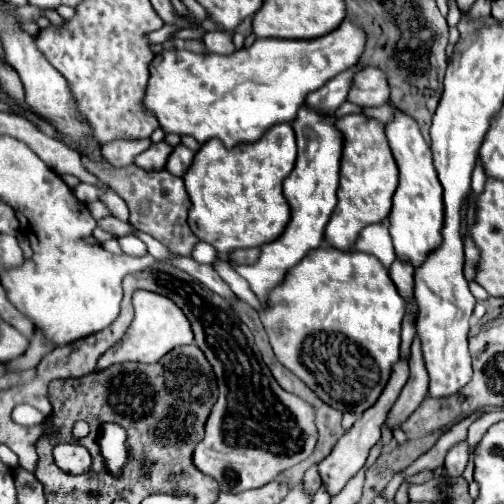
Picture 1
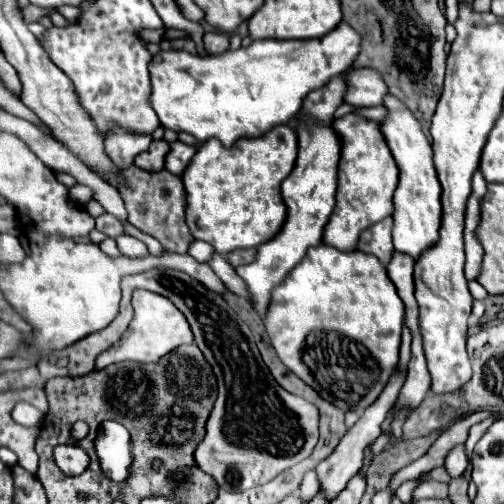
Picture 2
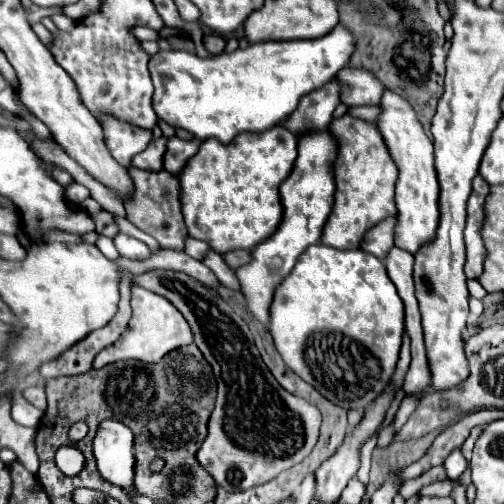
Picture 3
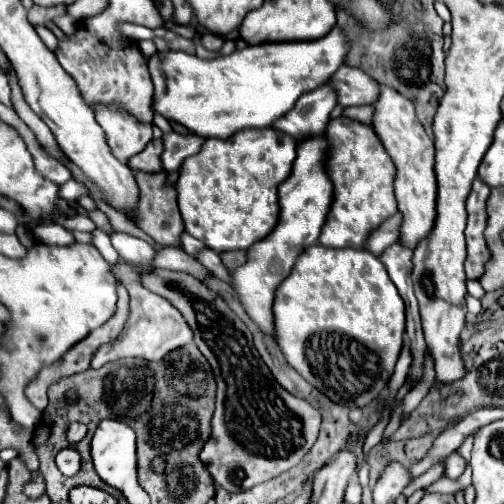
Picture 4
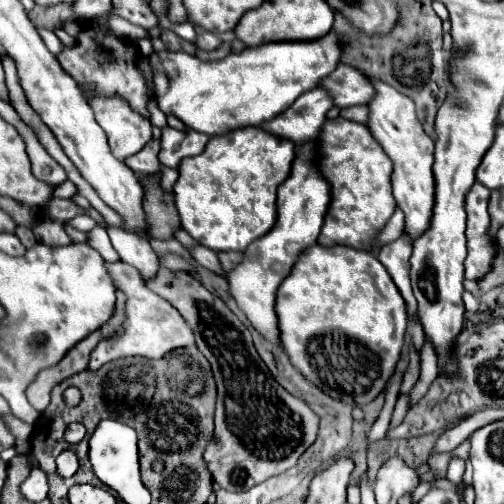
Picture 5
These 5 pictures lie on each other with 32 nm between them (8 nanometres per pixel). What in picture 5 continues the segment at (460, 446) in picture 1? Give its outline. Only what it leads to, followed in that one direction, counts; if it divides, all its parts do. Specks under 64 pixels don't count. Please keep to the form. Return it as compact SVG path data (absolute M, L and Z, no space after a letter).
M452 458L448 462L448 470L446 470L446 478L454 484L460 484L462 480L462 474L464 474L464 460L462 458Z

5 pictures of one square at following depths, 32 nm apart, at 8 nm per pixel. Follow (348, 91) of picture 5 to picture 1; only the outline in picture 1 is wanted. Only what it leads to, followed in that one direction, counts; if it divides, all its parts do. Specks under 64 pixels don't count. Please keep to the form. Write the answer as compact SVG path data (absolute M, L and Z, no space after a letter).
M364 68L354 76L354 86L348 94L348 100L366 108L382 106L390 102L390 88L384 72L380 68Z

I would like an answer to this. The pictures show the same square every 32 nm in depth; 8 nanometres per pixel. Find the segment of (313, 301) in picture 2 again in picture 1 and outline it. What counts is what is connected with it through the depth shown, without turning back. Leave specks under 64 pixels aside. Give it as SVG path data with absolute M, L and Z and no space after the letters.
M336 248L312 250L286 272L284 282L270 290L264 306L260 304L258 296L254 296L248 282L238 276L226 260L216 260L214 270L240 300L250 304L260 314L278 362L296 374L316 396L320 396L320 400L340 412L362 414L380 398L392 366L400 358L400 324L406 302L398 294L388 270L380 264L380 260L376 260L376 256L354 250L342 252Z

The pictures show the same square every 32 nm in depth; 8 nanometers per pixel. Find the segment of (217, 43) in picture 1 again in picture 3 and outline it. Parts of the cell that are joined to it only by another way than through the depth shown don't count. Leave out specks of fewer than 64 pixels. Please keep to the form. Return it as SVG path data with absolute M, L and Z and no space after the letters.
M206 34L204 36L204 46L210 54L220 54L226 48L226 38L220 34Z

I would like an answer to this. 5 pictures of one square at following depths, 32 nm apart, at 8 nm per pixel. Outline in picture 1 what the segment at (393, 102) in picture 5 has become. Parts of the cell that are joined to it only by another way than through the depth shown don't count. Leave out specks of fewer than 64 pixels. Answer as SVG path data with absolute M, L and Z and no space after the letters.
M396 112L394 120L386 126L388 144L394 152L396 164L400 168L400 184L394 192L396 200L392 200L390 212L390 236L394 240L394 248L400 260L418 268L430 252L434 252L442 244L442 226L444 226L444 202L442 188L432 164L432 150L420 134L416 120L406 116L404 112Z

